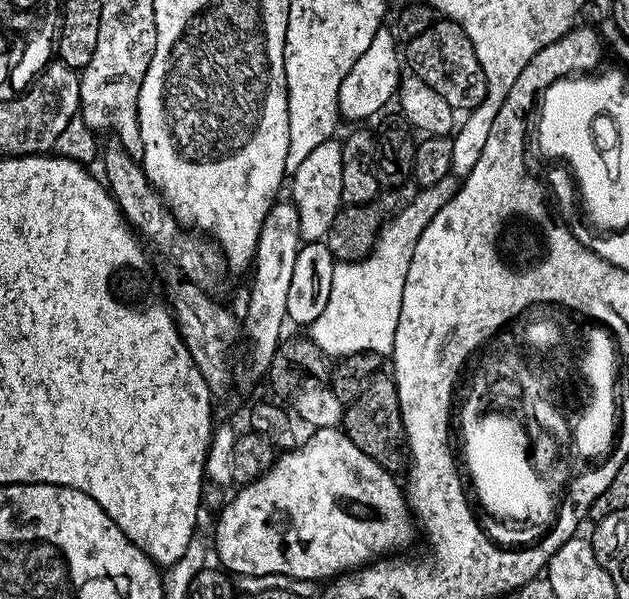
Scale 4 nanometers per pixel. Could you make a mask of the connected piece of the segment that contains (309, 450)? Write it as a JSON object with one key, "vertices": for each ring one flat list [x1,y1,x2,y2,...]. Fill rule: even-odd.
{"vertices":[[322,427,309,435,312,436,305,443,303,440,295,449,285,450,265,475,243,484,237,490,240,492,219,508,214,555,220,558,219,566,233,576,289,575,295,579,328,581,395,552,395,547,411,545,418,527,401,484,399,487,392,476,395,474,366,457,343,430]]}

